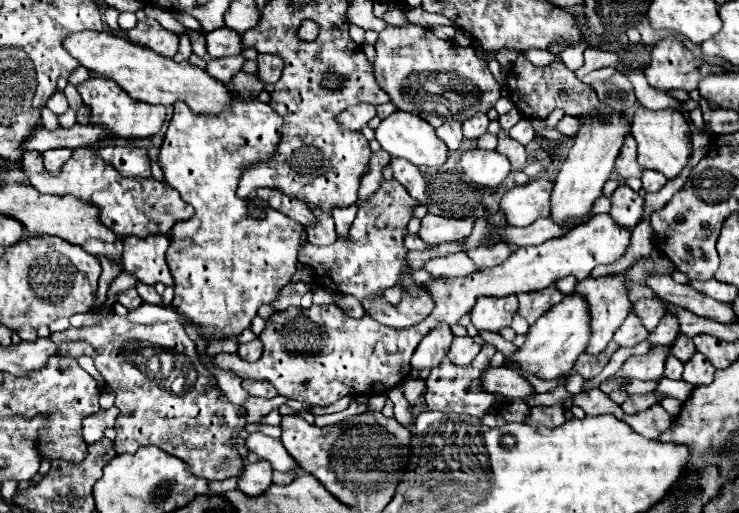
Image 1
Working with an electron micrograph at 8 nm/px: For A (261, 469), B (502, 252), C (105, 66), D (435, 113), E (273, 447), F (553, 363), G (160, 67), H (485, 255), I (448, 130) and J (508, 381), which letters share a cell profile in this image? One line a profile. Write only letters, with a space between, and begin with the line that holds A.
A
B H
C G
D
E
F
I
J

